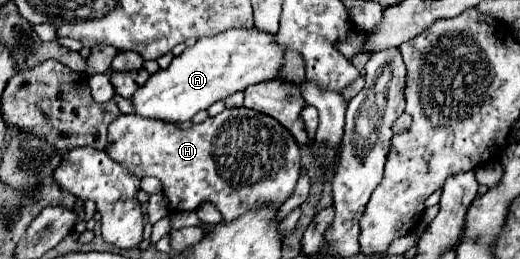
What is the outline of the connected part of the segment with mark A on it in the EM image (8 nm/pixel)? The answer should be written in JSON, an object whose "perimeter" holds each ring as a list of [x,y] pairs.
{"perimeter":[[[229,29],[217,37],[203,37],[193,47],[187,47],[179,57],[173,57],[167,69],[159,69],[143,87],[137,89],[137,93],[131,97],[135,109],[133,113],[167,123],[191,121],[197,111],[209,109],[225,95],[243,91],[255,81],[277,79],[281,59],[283,49],[277,49],[273,45],[273,37],[269,33],[261,33],[259,29]]]}

